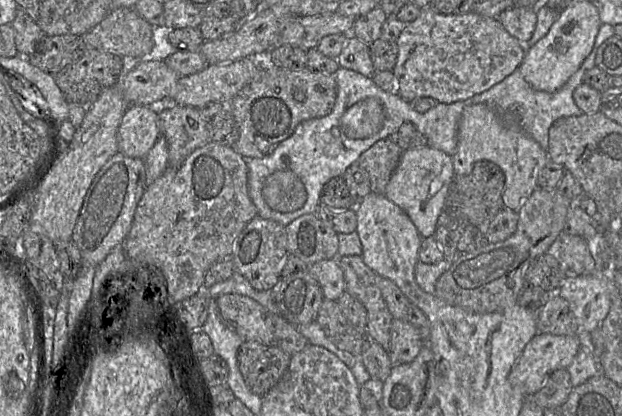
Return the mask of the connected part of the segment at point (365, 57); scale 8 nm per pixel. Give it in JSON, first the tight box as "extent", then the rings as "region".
{"extent":[337,34,376,78],"region":[[[348,34],[347,41],[337,57],[341,68],[355,71],[368,78],[373,78],[376,70],[373,66],[369,45]]]}

